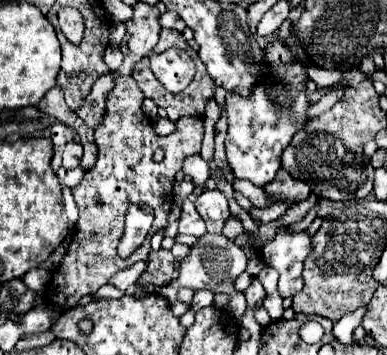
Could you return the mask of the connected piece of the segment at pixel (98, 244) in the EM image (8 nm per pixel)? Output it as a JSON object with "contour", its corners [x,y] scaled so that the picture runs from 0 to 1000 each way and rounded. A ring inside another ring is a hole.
{"contour":[[[300,214],[295,248],[274,265],[274,321],[264,349],[248,355],[253,451],[233,479],[217,485],[212,513],[181,530],[207,592],[207,614],[171,721],[134,766],[129,828],[119,839],[155,879],[191,868],[212,834],[243,828],[305,761],[336,755],[346,738],[382,727],[393,659],[434,637],[434,603],[450,580],[450,496],[470,473],[481,439],[517,428],[527,383],[522,338],[460,338],[460,366],[450,377],[408,383],[388,332],[367,315],[367,282],[372,265],[336,214]],[[403,417],[429,423],[424,456],[393,451]],[[341,569],[377,569],[398,592],[398,631],[372,687],[336,727],[315,732],[300,693],[320,659],[320,603]]]}

